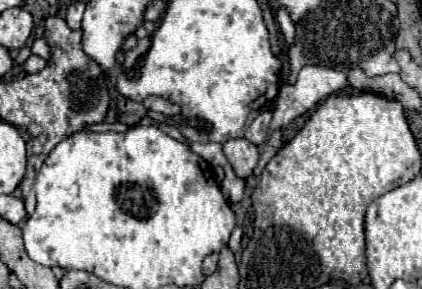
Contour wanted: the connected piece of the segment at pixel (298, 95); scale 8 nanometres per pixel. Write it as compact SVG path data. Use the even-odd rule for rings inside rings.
M308 65L300 71L296 85L280 87L274 117L270 129L280 129L292 123L296 117L312 111L328 95L334 95L348 87L348 77L342 71Z

